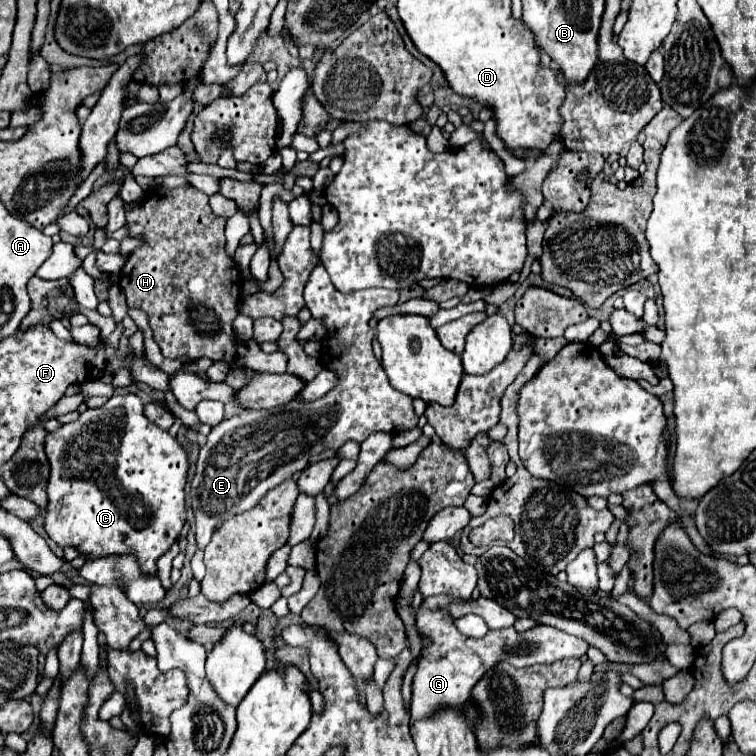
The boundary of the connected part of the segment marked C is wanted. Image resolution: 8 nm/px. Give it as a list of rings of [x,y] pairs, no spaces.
[[[136,393],[114,395],[100,409],[88,409],[78,421],[48,433],[46,449],[52,465],[48,483],[46,533],[60,547],[74,545],[90,559],[110,553],[136,553],[140,565],[148,573],[156,573],[156,559],[170,549],[186,523],[184,485],[188,471],[188,455],[184,447],[144,417],[144,403]]]

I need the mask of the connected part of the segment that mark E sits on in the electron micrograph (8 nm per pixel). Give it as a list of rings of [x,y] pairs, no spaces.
[[[316,265],[306,283],[304,299],[312,317],[320,317],[328,329],[320,353],[326,367],[340,371],[340,387],[322,399],[292,399],[292,403],[282,407],[244,411],[212,427],[206,443],[200,447],[196,473],[190,481],[190,491],[194,491],[190,495],[190,507],[196,519],[198,547],[190,565],[196,579],[204,577],[202,553],[216,527],[256,507],[272,487],[308,467],[312,455],[326,449],[336,451],[348,439],[362,443],[374,431],[396,433],[418,425],[412,397],[390,385],[382,365],[372,353],[374,331],[368,327],[368,321],[376,309],[396,305],[398,295],[398,291],[388,289],[364,289],[344,295],[332,285],[324,267]]]

